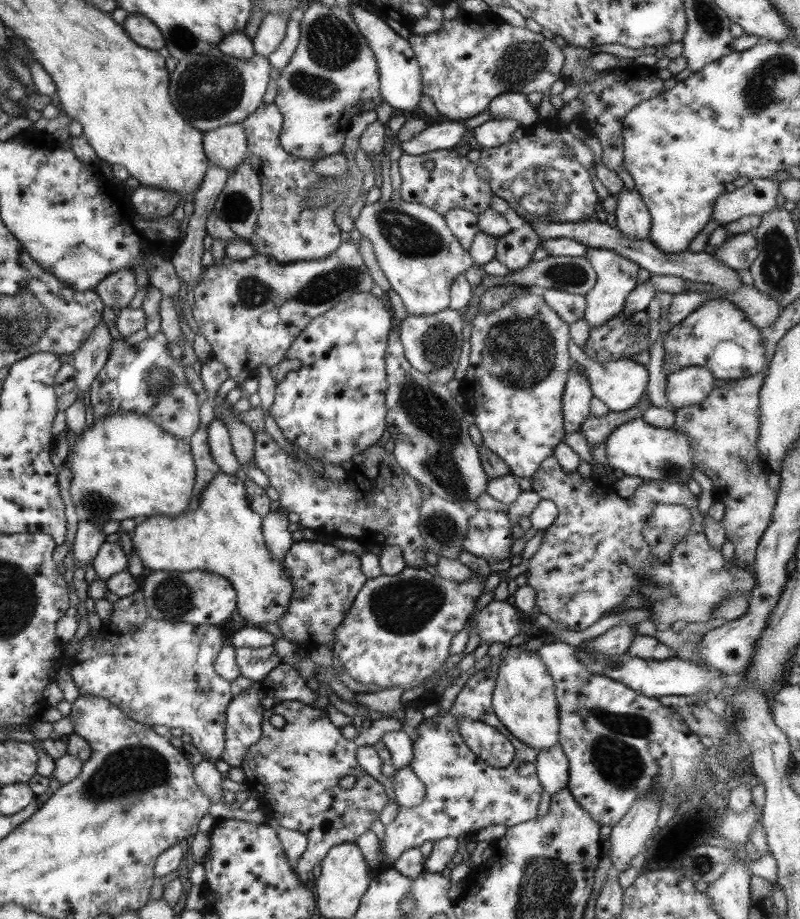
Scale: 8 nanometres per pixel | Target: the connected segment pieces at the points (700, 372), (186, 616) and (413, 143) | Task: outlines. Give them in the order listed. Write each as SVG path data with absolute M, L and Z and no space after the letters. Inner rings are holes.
M700 366L685 367L671 371L665 377L665 397L673 410L701 403L711 390L714 376Z
M206 570L189 572L153 571L141 584L144 605L153 620L166 620L194 625L222 626L236 608L232 584L222 576Z
M451 120L429 125L417 136L400 143L403 153L411 156L425 155L434 150L447 150L456 146L463 132L469 128L465 120Z

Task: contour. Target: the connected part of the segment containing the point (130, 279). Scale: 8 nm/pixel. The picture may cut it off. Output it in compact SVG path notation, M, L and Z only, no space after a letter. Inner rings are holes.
M119 270L106 276L93 291L107 308L118 312L128 306L136 290L133 271Z

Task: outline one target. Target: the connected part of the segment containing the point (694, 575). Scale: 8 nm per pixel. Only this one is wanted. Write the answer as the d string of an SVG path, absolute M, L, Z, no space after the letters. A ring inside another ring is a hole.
M553 456L545 458L545 460L539 464L539 468L537 468L535 474L529 478L529 481L530 490L536 492L539 498L550 500L556 506L557 516L554 518L553 524L551 524L549 528L545 528L541 544L538 546L536 553L528 560L528 568L523 574L526 577L526 584L536 592L536 605L537 608L539 608L539 612L549 616L552 622L565 624L569 630L585 630L587 626L591 626L591 624L599 620L602 616L609 615L612 608L617 608L619 604L623 604L626 598L629 598L631 594L641 594L644 600L641 607L651 610L650 621L653 622L657 628L669 628L669 626L673 624L673 622L677 622L677 620L687 622L687 624L707 622L712 617L716 606L718 606L722 600L726 600L726 598L730 598L730 596L734 594L737 596L748 594L755 586L756 574L751 566L749 566L749 569L742 569L738 565L738 560L735 558L726 562L719 549L711 548L711 544L707 544L706 537L704 536L704 526L702 525L702 515L699 514L696 507L696 496L687 489L686 483L681 484L680 482L665 482L664 480L650 481L644 479L640 487L635 488L631 496L620 497L617 496L617 493L615 493L612 488L606 489L596 486L591 479L579 476L576 471L565 474ZM656 504L685 507L689 510L693 518L693 524L691 524L689 533L685 535L685 539L677 543L677 545L673 545L670 554L663 560L660 558L659 560L655 560L655 558L653 558L653 553L649 552L649 545L645 544L645 540L643 540L641 536L641 531L643 531L643 527L645 527L645 522Z

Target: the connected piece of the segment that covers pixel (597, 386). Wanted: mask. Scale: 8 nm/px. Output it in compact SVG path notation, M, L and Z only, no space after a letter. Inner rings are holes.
M567 341L567 353L578 365L584 368L588 376L592 396L607 406L611 412L623 412L633 408L639 397L646 391L647 371L646 366L629 359L610 360L609 362L595 362L589 360L582 349Z

